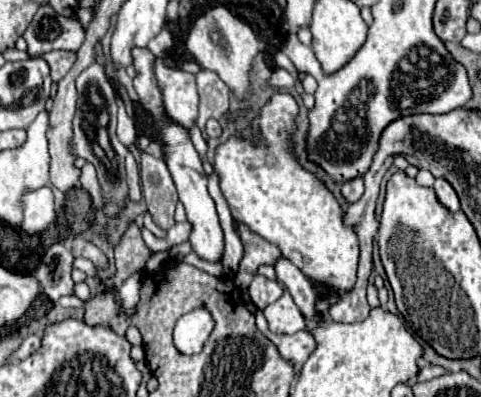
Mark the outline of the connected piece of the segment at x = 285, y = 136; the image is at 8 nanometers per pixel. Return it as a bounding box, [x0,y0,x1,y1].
[215,93,359,289]

